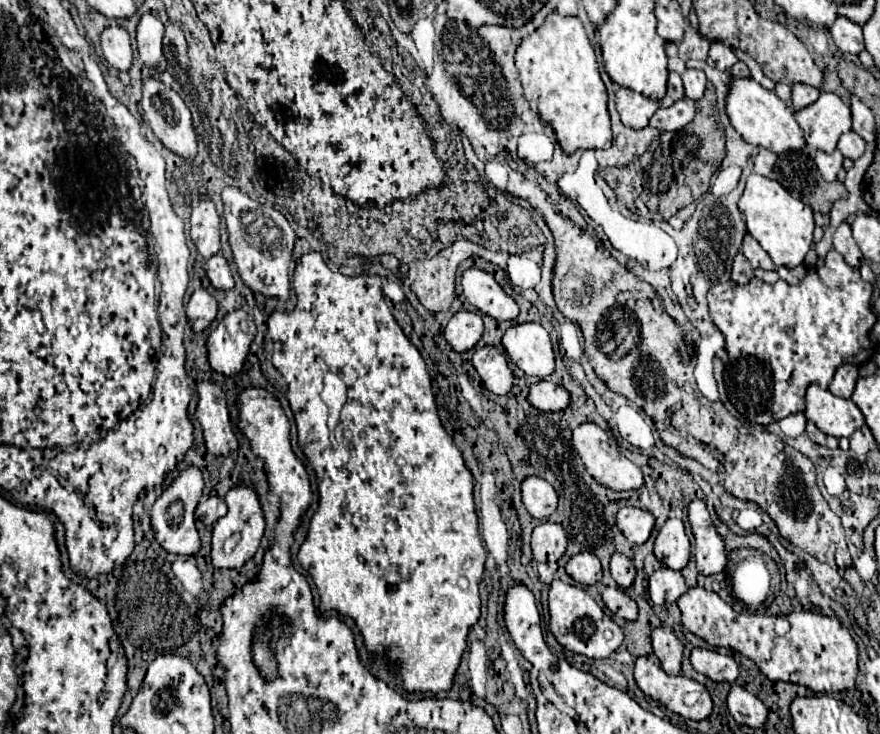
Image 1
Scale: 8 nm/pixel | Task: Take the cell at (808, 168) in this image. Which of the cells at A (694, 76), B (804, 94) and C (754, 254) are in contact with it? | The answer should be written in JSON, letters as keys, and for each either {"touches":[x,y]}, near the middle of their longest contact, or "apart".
{"A":"apart","B":"apart","C":"apart"}

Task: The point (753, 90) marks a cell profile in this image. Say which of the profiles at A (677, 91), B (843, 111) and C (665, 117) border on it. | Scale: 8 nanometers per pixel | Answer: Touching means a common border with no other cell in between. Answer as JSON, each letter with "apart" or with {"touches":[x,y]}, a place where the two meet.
{"A":"apart","B":{"touches":[801,128]},"C":"apart"}

